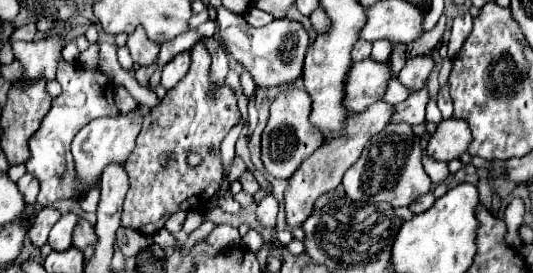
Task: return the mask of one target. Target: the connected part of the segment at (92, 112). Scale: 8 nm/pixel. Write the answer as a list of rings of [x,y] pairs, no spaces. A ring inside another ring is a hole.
[[[63,58],[57,64],[57,82],[61,84],[63,92],[59,98],[53,100],[53,106],[49,114],[45,116],[45,122],[39,126],[39,130],[29,140],[31,158],[25,162],[25,168],[29,174],[33,174],[39,180],[39,196],[37,202],[41,206],[47,206],[61,198],[71,198],[77,180],[73,170],[73,158],[71,158],[71,140],[75,134],[87,126],[87,122],[103,116],[117,116],[119,108],[115,106],[115,88],[109,82],[109,78],[101,70],[85,70],[79,64],[65,62]]]

